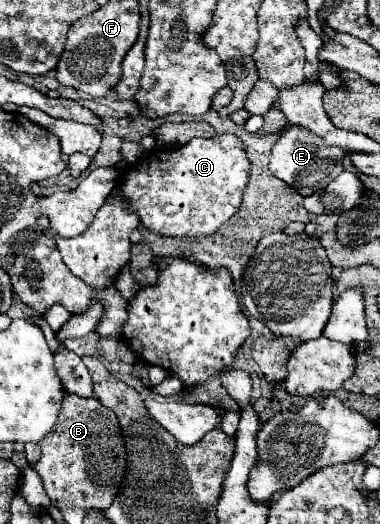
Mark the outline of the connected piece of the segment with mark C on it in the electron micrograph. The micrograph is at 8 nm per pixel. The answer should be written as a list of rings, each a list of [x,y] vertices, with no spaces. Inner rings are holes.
[[[233,134],[215,138],[193,138],[177,150],[155,148],[147,158],[131,164],[117,190],[131,202],[141,224],[161,236],[207,236],[229,220],[241,204],[243,190],[249,182],[249,160],[243,142]]]

